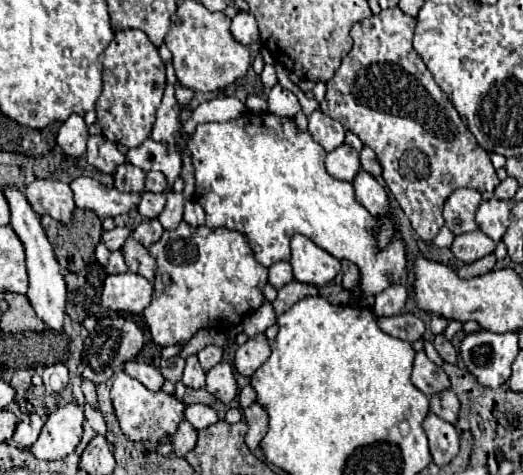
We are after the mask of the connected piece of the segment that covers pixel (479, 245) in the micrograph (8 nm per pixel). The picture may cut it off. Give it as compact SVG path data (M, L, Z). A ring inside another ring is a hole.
M474 230L468 234L456 236L450 250L458 260L470 264L470 262L476 262L476 260L492 254L494 248L496 248L494 240L490 240L482 230Z

